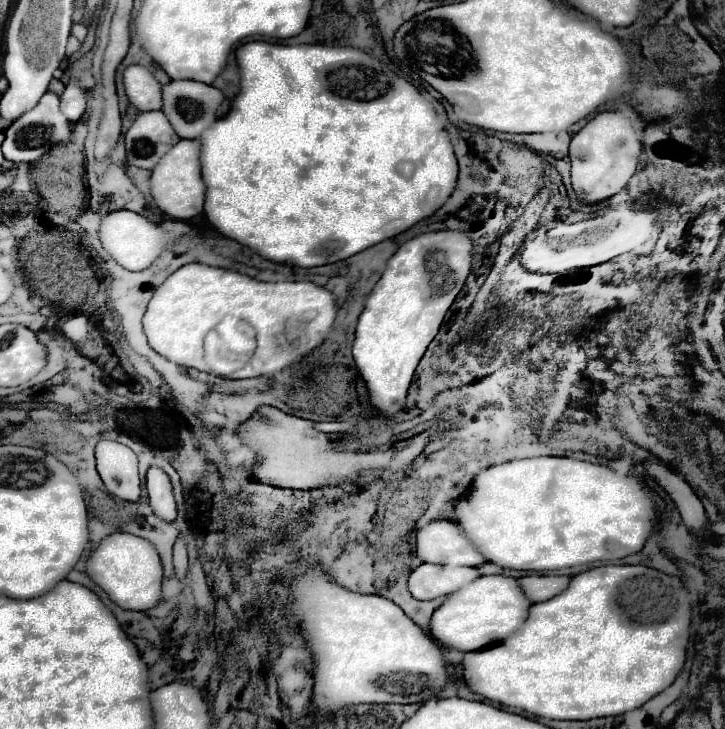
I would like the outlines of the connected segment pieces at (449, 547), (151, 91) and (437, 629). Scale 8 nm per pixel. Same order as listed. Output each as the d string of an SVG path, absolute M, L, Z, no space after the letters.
M432 520L418 528L414 536L416 556L430 564L480 566L484 556L466 540L466 536L448 520Z
M128 66L122 72L122 82L124 82L124 92L128 102L140 110L160 110L162 108L162 86L156 82L150 70L144 66Z
M480 576L472 580L458 592L452 592L448 600L444 600L430 618L430 634L440 644L460 650L472 652L480 650L488 644L500 642L512 632L516 632L528 614L530 602L524 598L522 590L518 588L516 578L508 576Z

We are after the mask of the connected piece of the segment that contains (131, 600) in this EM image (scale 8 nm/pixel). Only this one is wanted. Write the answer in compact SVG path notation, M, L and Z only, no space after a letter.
M114 532L102 538L98 548L94 548L86 560L86 574L124 610L148 610L160 602L162 564L156 548L144 538L124 532Z

